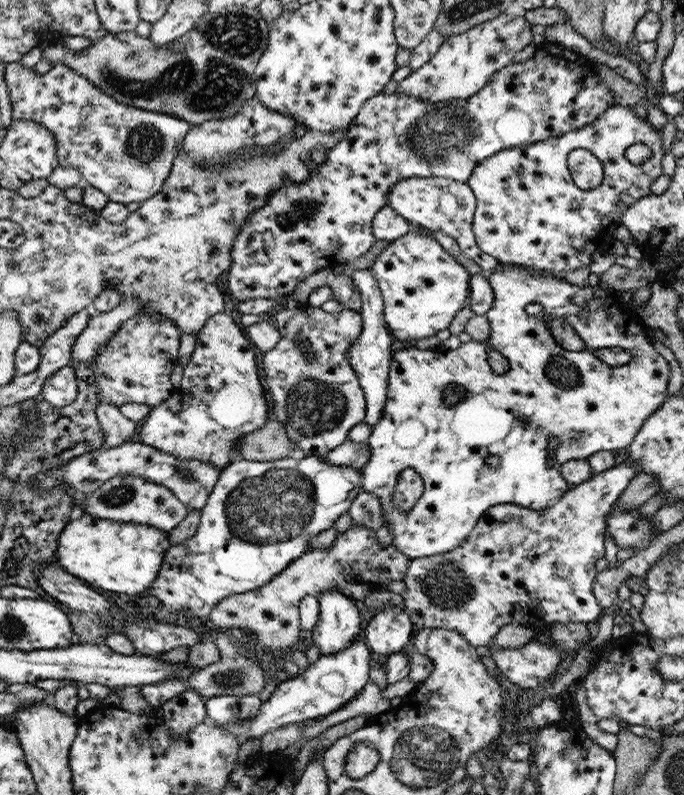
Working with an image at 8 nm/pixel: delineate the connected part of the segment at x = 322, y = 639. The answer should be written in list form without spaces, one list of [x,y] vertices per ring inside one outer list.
[[[329,589],[320,592],[316,596],[319,609],[319,620],[310,630],[312,634],[312,644],[315,645],[320,655],[333,654],[338,650],[346,649],[355,637],[359,637],[359,608],[356,600],[347,598],[337,589]]]

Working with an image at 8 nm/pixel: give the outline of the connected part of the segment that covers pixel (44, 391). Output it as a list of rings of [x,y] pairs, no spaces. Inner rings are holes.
[[[69,364],[56,370],[43,383],[39,400],[45,400],[48,405],[60,407],[75,400],[77,381],[73,367]]]

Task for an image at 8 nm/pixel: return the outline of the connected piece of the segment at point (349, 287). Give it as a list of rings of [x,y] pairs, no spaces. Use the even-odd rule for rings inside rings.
[[[324,266],[312,271],[300,282],[295,283],[290,300],[298,303],[306,303],[309,294],[317,287],[328,286],[332,290],[334,298],[343,308],[360,310],[361,299],[357,287],[351,282],[347,274],[336,272],[330,266]]]

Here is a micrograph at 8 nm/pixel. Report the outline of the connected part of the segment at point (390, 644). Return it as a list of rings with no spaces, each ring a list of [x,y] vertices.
[[[388,605],[381,610],[374,609],[361,638],[365,639],[370,651],[388,656],[407,647],[407,642],[415,633],[414,628],[403,609]]]

